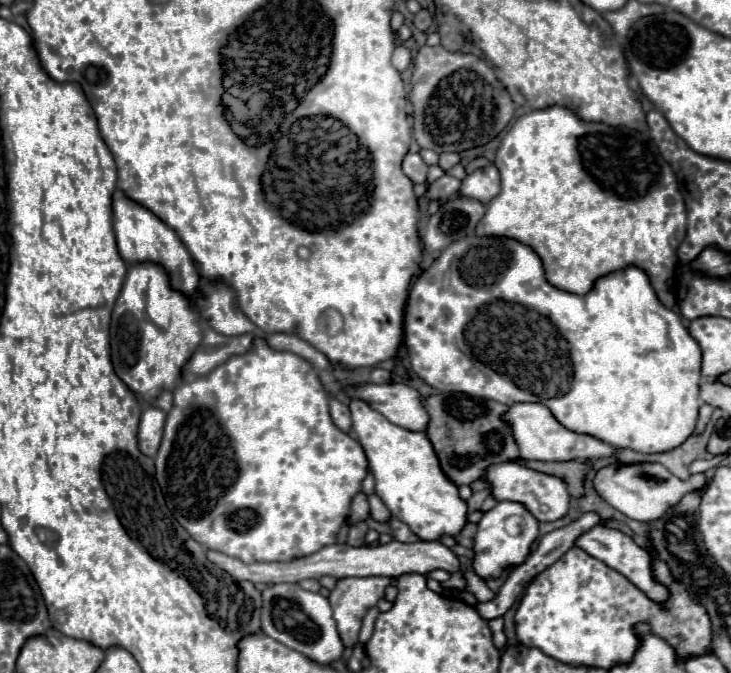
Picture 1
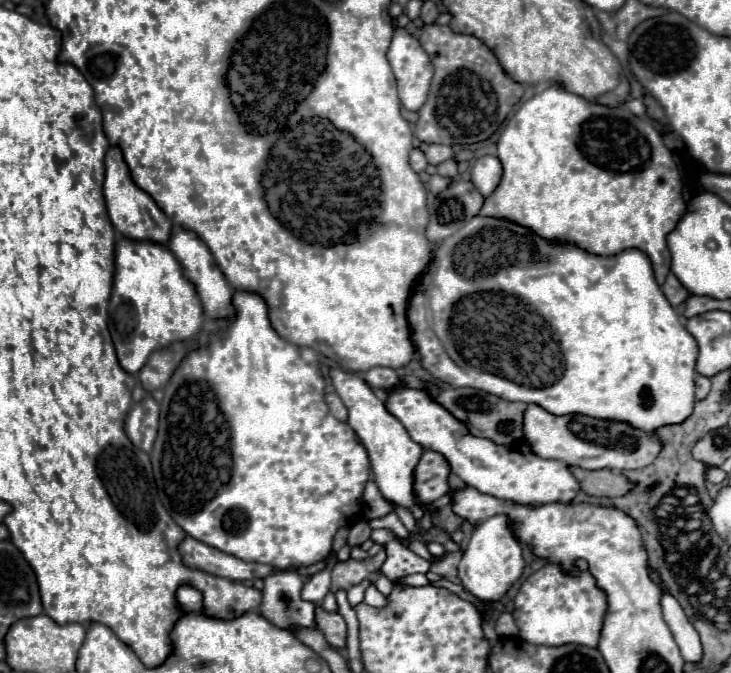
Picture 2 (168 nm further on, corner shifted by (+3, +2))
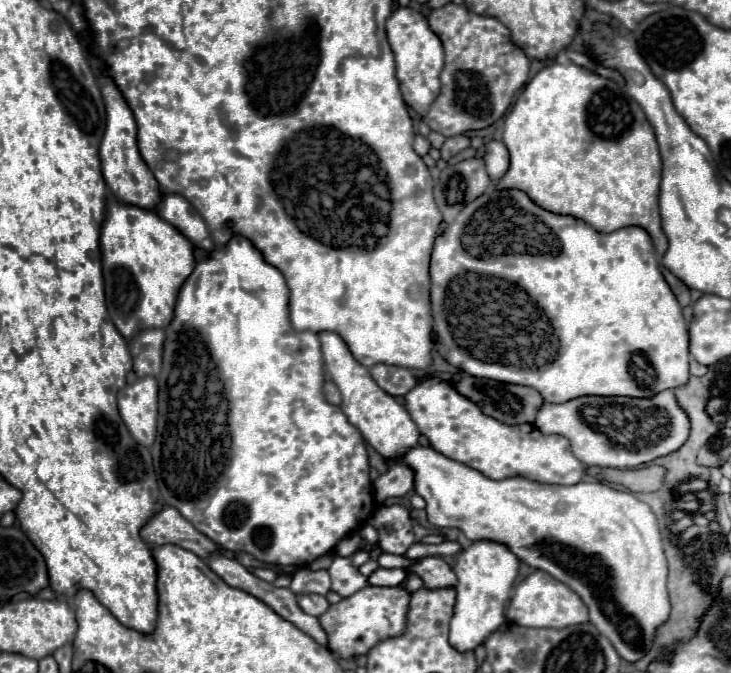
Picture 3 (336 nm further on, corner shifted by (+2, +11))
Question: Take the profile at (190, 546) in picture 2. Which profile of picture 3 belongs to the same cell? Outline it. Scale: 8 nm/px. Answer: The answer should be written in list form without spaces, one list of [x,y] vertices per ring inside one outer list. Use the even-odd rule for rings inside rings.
[[[163,504],[161,510],[143,524],[141,528],[141,538],[151,544],[151,546],[161,546],[161,544],[177,544],[181,548],[187,548],[195,552],[201,558],[207,558],[215,548],[219,548],[213,540],[209,540],[205,534],[197,532],[193,524],[189,524],[177,508]]]

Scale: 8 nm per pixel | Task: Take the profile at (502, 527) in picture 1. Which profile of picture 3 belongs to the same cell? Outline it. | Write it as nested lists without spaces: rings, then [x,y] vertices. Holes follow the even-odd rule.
[[[479,540],[459,554],[459,560],[453,570],[459,578],[459,584],[455,586],[457,598],[451,618],[449,644],[457,652],[471,652],[505,622],[505,604],[517,578],[519,560],[503,544]]]

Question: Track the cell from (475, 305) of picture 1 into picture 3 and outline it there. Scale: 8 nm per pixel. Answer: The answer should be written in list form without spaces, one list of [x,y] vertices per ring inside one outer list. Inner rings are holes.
[[[489,188],[485,194],[473,200],[473,204],[467,204],[461,210],[461,216],[457,216],[453,224],[447,224],[443,234],[435,238],[431,252],[431,308],[433,308],[435,336],[440,344],[439,353],[449,364],[461,368],[469,376],[537,388],[537,392],[541,392],[541,396],[547,402],[561,404],[591,394],[645,398],[645,396],[655,396],[657,392],[667,388],[677,388],[689,380],[687,324],[677,298],[673,296],[661,274],[651,236],[645,232],[645,228],[625,226],[615,232],[603,234],[579,218],[553,214],[537,206],[523,190]]]

